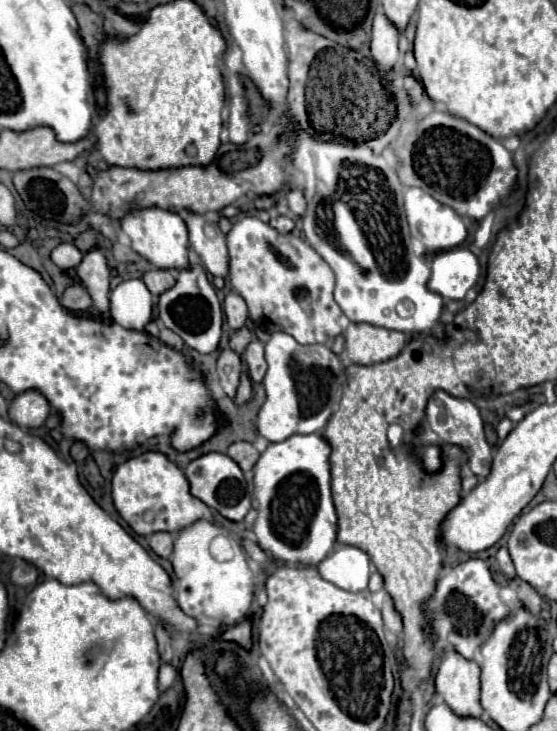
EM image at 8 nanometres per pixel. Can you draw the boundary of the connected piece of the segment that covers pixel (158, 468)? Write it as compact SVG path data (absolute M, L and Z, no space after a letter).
M148 450L140 456L132 456L114 468L112 500L118 514L140 536L150 536L160 530L178 532L178 528L184 528L186 524L192 524L200 518L212 520L212 510L202 500L192 496L184 472L158 450Z

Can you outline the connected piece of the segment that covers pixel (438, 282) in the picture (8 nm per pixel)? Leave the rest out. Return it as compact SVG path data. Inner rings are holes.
M450 248L432 256L432 274L426 286L442 298L462 300L478 276L478 258L468 248Z

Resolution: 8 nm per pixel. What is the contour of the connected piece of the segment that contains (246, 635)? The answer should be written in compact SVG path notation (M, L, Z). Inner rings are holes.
M246 618L244 622L228 628L226 632L220 634L220 640L224 642L234 642L242 650L252 650L252 618Z

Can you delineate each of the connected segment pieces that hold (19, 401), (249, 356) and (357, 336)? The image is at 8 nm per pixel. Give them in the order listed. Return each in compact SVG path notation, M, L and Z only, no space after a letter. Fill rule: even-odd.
M26 390L10 404L10 420L26 428L38 428L50 416L52 406L40 390Z
M254 338L246 352L244 352L244 360L246 360L246 366L248 366L248 372L250 372L250 378L254 382L262 382L264 380L264 374L266 374L266 358L264 358L264 344Z
M350 324L344 332L346 352L354 364L376 364L394 358L406 344L406 334L372 326Z

